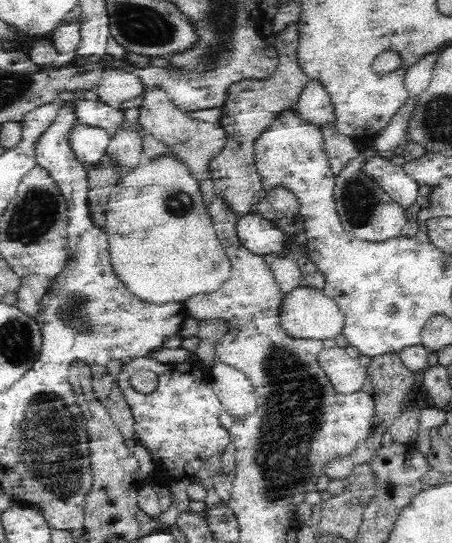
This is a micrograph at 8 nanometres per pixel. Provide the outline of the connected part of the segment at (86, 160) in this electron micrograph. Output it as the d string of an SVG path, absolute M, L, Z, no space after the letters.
M75 123L67 132L67 145L75 158L84 166L92 168L105 160L105 148L111 136L91 125Z

